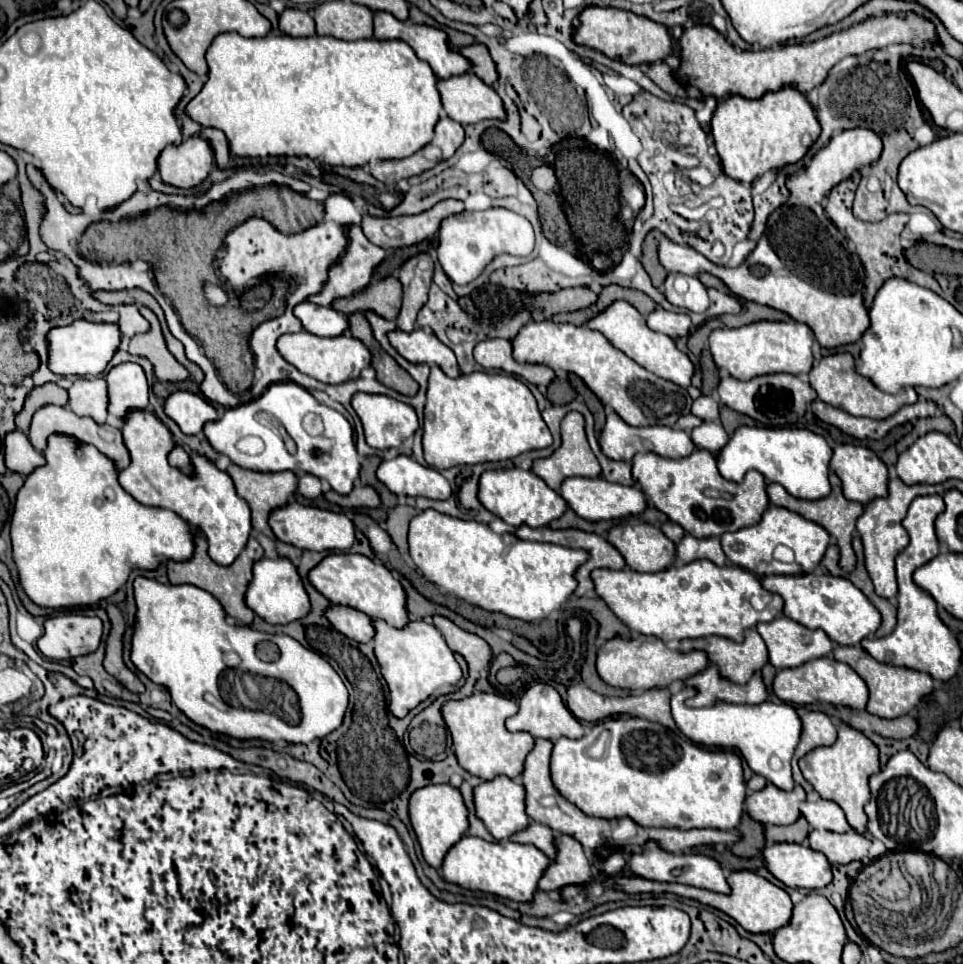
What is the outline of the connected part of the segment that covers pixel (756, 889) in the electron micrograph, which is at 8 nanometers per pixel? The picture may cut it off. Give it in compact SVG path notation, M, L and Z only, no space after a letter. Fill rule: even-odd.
M733 871L729 875L729 887L731 893L729 895L717 895L713 891L705 891L705 889L697 889L697 887L685 887L681 883L657 883L657 881L649 881L649 879L641 879L639 875L617 875L617 877L605 877L603 881L605 889L615 889L615 891L623 891L627 894L635 893L675 893L679 897L685 899L693 899L699 901L703 905L711 905L723 913L727 913L729 917L733 917L745 931L751 933L773 933L779 927L787 925L791 919L791 909L793 903L787 895L787 891L783 891L781 887L769 883L767 879L759 877L753 871Z

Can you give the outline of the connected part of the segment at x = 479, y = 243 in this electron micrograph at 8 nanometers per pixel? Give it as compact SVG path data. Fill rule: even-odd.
M489 207L485 211L463 211L441 221L437 259L453 283L465 285L473 281L495 255L509 253L525 257L533 251L533 243L535 237L531 223L509 209Z

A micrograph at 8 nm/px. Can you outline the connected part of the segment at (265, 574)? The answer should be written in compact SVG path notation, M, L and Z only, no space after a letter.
M261 559L253 565L253 579L245 593L247 607L259 615L263 621L271 625L285 625L295 619L301 619L307 615L311 603L303 589L303 583L297 575L295 565L289 559Z

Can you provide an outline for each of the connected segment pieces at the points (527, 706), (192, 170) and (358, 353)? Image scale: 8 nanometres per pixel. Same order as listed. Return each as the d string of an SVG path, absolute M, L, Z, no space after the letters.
M533 683L521 697L519 701L519 711L505 721L505 727L509 731L527 731L533 737L543 737L549 741L557 741L559 737L569 737L569 739L579 739L583 735L583 725L571 711L567 711L561 695L547 683Z
M193 135L181 141L177 147L165 147L157 159L157 169L163 183L179 189L191 189L207 179L213 161L215 159L209 143L205 143L205 139L199 135Z
M299 331L291 335L281 335L277 339L277 351L287 363L297 367L301 373L321 383L333 383L333 385L359 377L359 371L371 363L369 349L359 339L353 339L349 335L317 337L317 335L309 335L307 331Z

